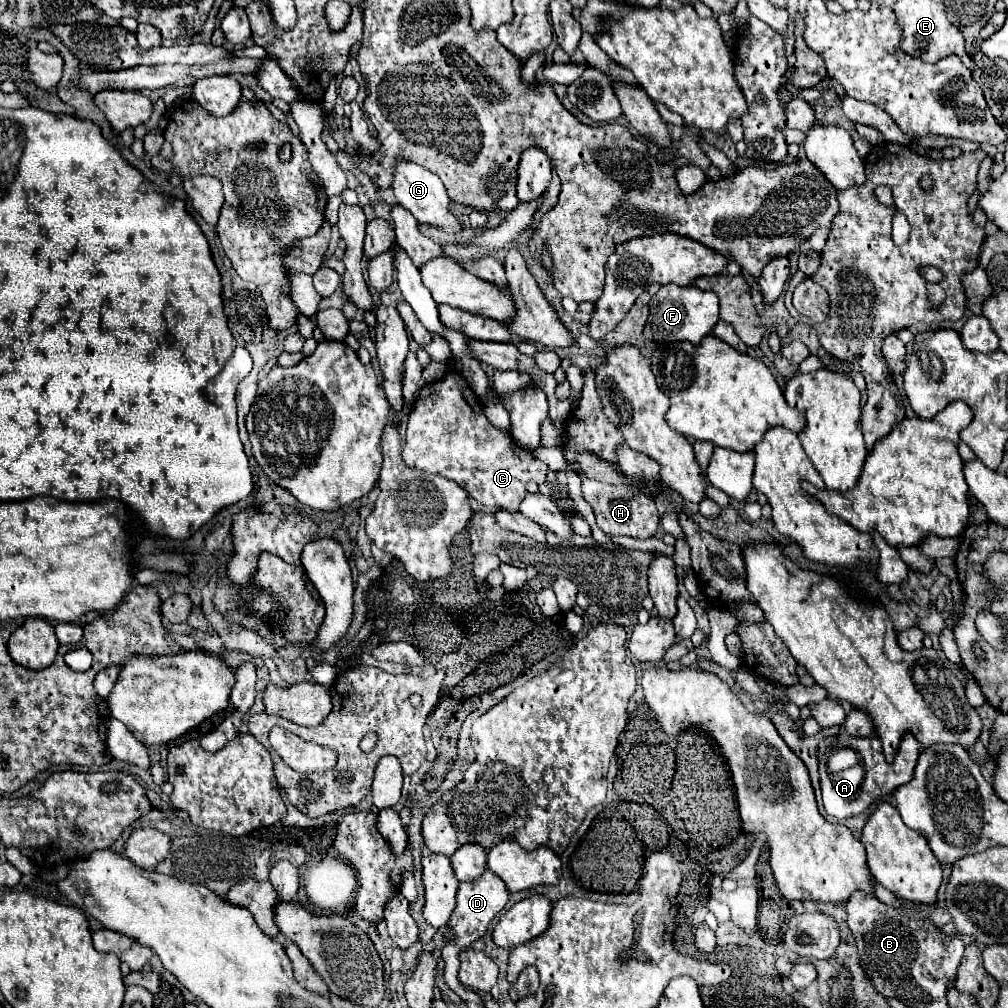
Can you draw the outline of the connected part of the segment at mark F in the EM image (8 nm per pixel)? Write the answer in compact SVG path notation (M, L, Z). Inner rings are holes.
M662 286L650 300L650 316L644 326L644 340L652 342L682 342L688 340L698 344L704 336L708 336L718 322L718 296L714 292L702 292L694 286Z

